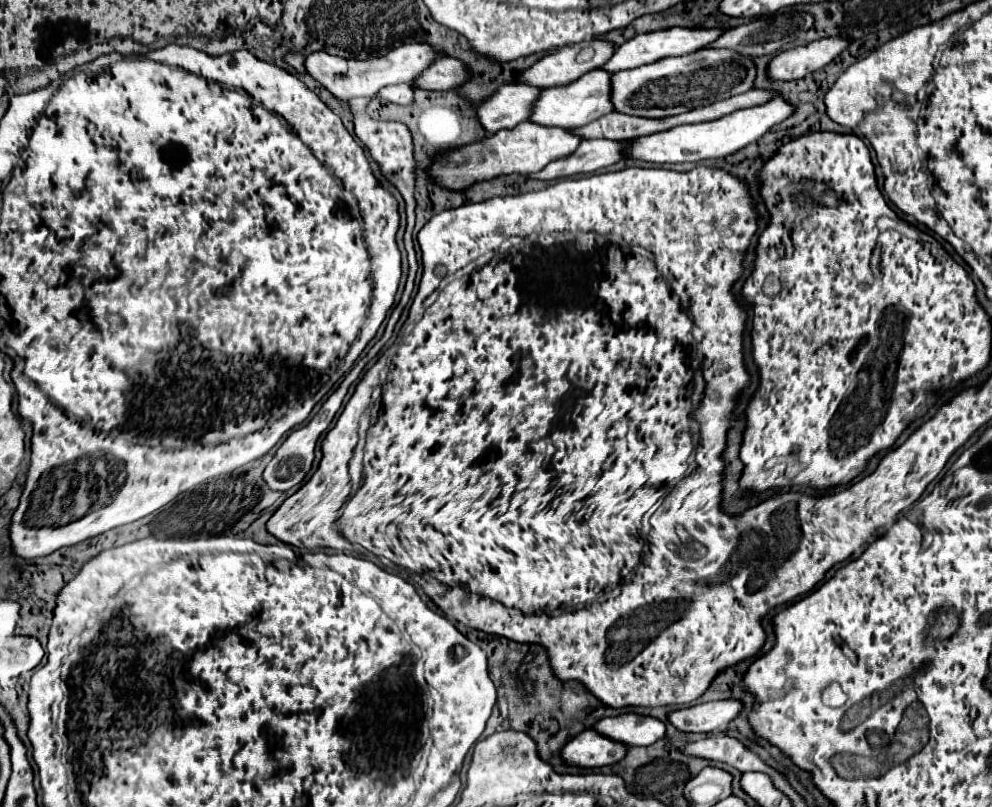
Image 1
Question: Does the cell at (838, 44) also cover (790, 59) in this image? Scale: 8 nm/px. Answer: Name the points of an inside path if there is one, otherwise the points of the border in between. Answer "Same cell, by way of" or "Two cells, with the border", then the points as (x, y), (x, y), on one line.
Same cell, by way of (814, 54)

